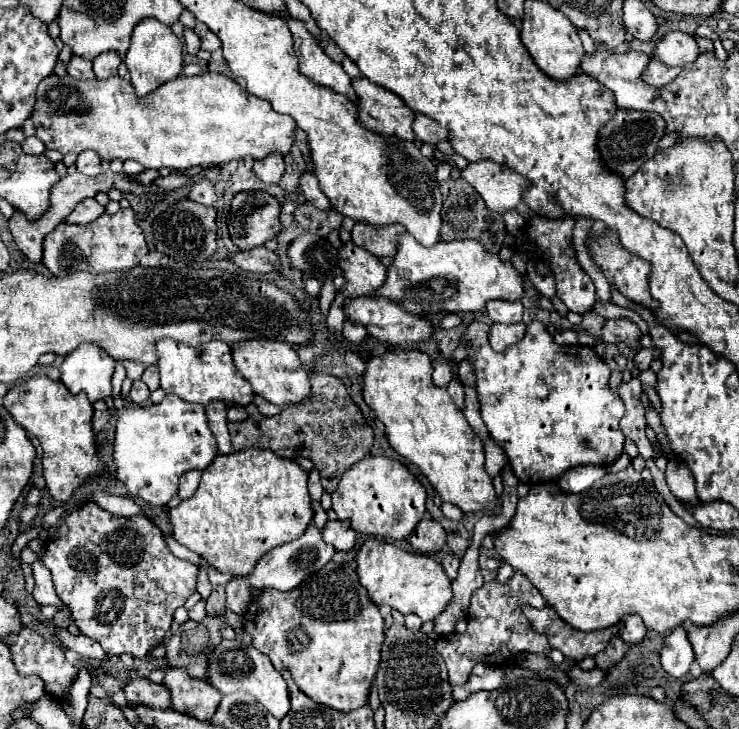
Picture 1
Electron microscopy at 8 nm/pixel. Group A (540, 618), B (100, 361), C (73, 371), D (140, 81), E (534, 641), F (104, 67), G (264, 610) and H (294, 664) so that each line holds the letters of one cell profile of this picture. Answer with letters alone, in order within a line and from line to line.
A
B C
D
E
F
G H

